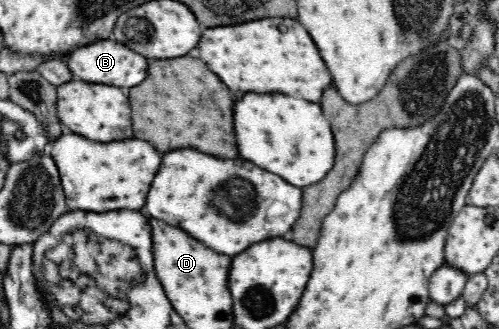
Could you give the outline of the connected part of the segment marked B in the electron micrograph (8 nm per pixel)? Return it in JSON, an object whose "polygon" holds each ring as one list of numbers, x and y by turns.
{"polygon":[[100,40,94,42,90,46,78,48,70,54,68,58,68,68,70,72,84,80,84,82,92,82,92,84,108,84,108,86,118,86,118,88,132,88,136,84,140,84,146,78,146,70,148,70,148,62,144,56,132,52,130,48,126,48,120,42,114,40]]}

